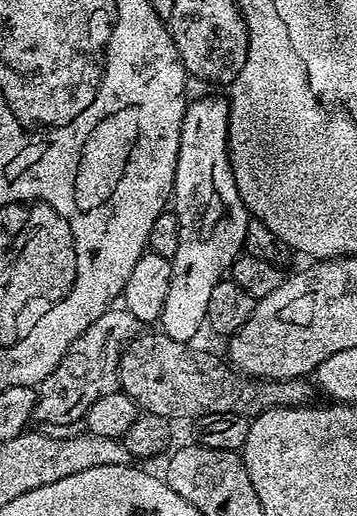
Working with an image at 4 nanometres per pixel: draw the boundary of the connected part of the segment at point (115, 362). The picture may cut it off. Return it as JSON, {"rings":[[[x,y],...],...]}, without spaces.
{"rings":[[[111,306],[106,309],[84,334],[80,334],[68,346],[68,350],[60,358],[58,365],[48,373],[37,385],[38,401],[34,407],[34,420],[43,420],[46,424],[74,424],[85,417],[86,411],[96,402],[96,398],[104,398],[104,394],[112,394],[119,391],[118,367],[122,361],[122,353],[126,351],[126,345],[139,335],[140,325],[126,307]]]}

